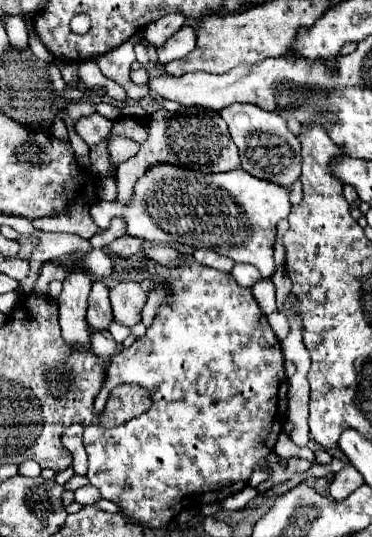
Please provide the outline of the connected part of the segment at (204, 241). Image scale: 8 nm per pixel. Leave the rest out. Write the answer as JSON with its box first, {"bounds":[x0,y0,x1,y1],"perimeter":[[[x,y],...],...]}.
{"bounds":[91,166,291,278],"perimeter":[[[153,166],[147,176],[143,176],[137,186],[129,206],[117,202],[101,202],[91,206],[93,222],[105,230],[109,228],[109,220],[113,216],[123,216],[129,224],[131,236],[141,236],[151,244],[185,244],[191,248],[209,248],[221,256],[233,258],[233,262],[247,262],[253,264],[263,278],[271,278],[275,272],[273,264],[273,244],[275,244],[275,230],[281,218],[287,218],[291,210],[289,202],[291,188],[279,186],[275,182],[259,180],[245,170],[225,172],[225,174],[197,174],[187,168],[179,166]]]}

